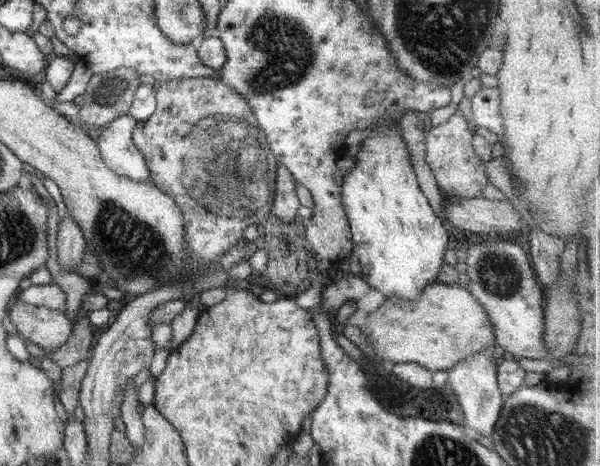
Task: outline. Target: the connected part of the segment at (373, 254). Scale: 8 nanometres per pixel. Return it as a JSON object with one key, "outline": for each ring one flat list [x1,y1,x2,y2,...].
{"outline":[[383,117,375,126,366,128,373,134,361,144,360,152,355,154,358,157,356,165,344,175,342,202,353,243,346,264,350,274,367,280,372,289,380,291,386,299,397,297,412,301,418,299,418,295,422,294,426,286,436,282,438,273,444,265,448,232,444,222,432,211,428,199,418,186,398,121]]}

